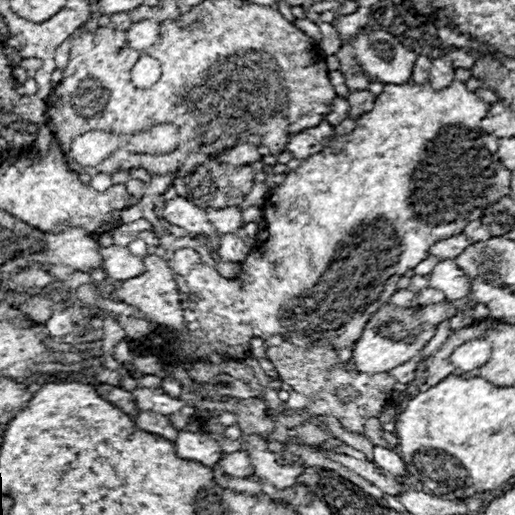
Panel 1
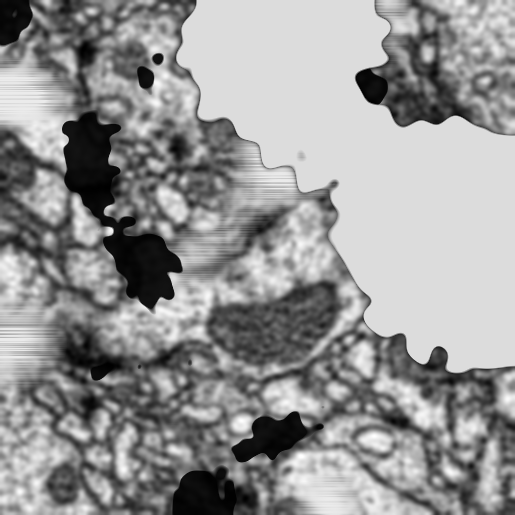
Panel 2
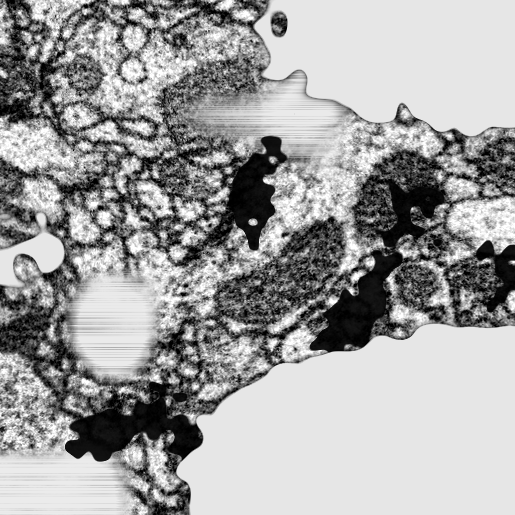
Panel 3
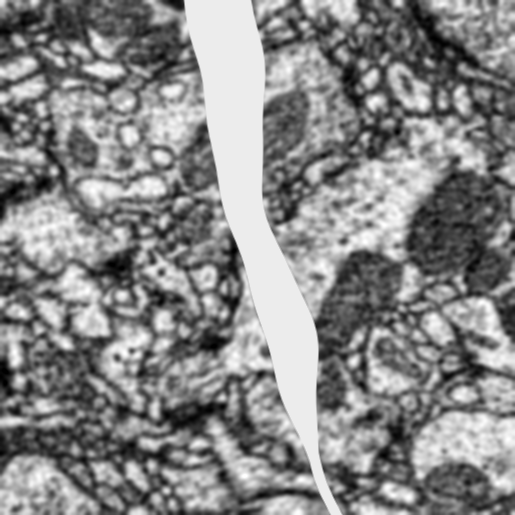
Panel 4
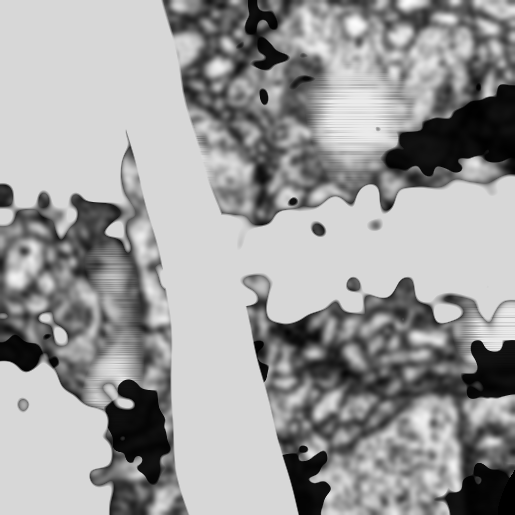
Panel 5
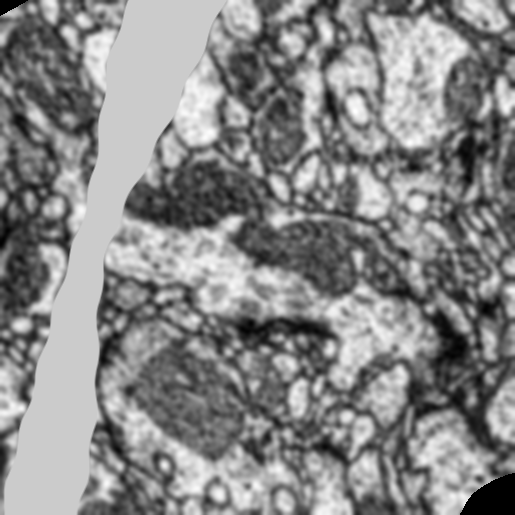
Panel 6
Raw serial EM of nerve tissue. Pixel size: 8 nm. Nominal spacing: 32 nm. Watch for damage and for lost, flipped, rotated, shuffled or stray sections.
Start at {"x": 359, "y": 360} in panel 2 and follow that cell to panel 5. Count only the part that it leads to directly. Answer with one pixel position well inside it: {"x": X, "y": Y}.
{"x": 23, "y": 267}

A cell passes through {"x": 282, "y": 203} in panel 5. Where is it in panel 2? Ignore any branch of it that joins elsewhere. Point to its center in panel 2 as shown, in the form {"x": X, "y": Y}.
{"x": 203, "y": 220}

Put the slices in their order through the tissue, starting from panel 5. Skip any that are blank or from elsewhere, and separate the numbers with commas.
5, 4, 1, 3, 6, 2

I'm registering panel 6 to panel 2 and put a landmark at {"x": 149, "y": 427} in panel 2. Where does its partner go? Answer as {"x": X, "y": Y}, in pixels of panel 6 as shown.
{"x": 489, "y": 257}

